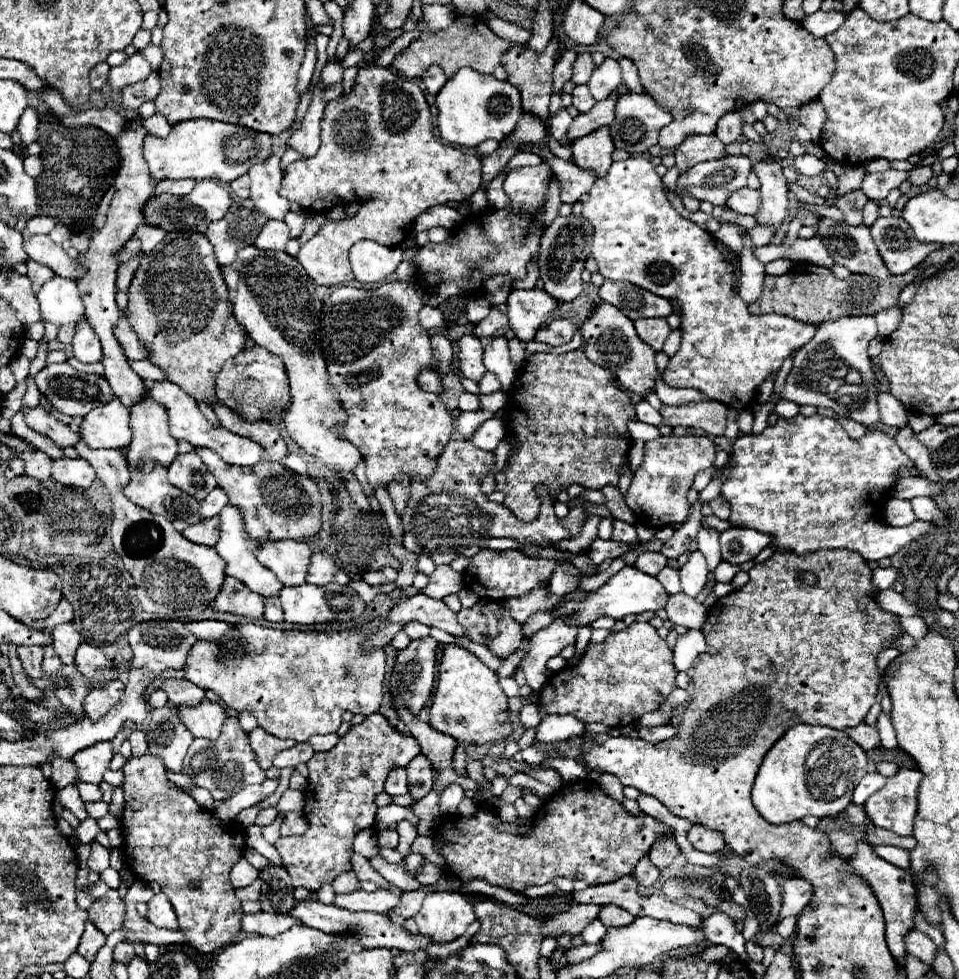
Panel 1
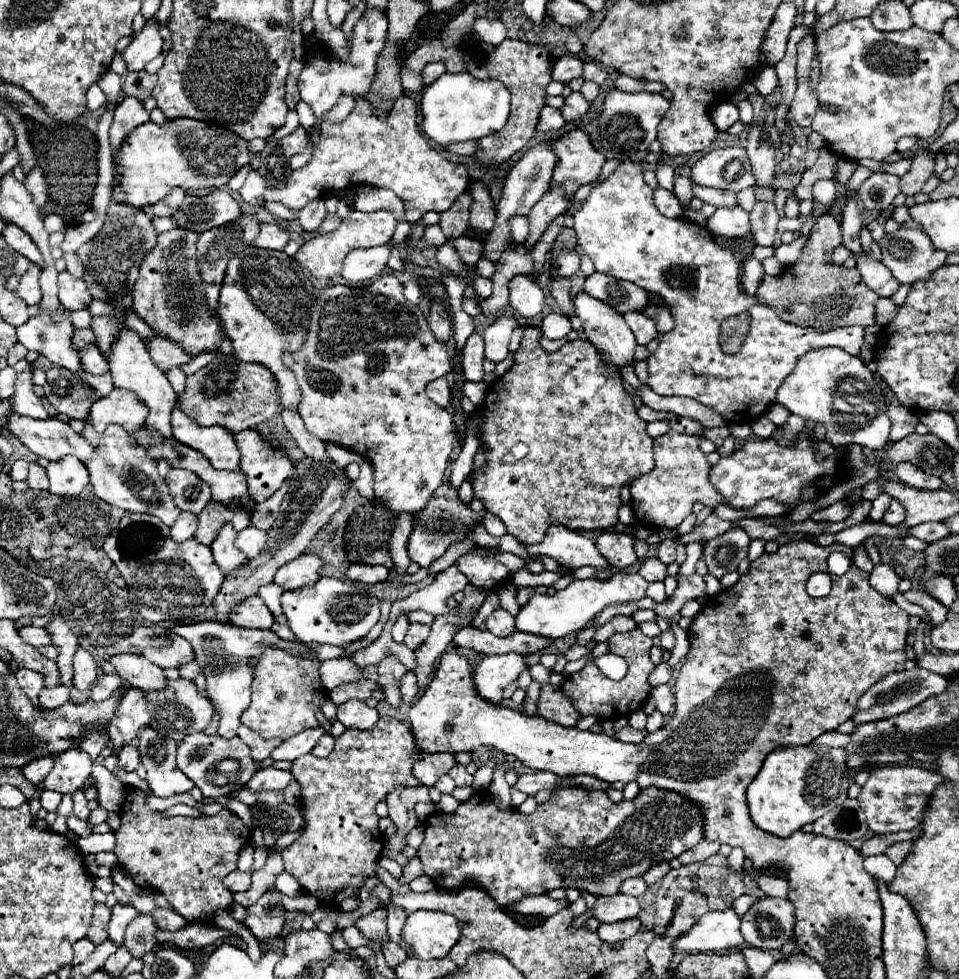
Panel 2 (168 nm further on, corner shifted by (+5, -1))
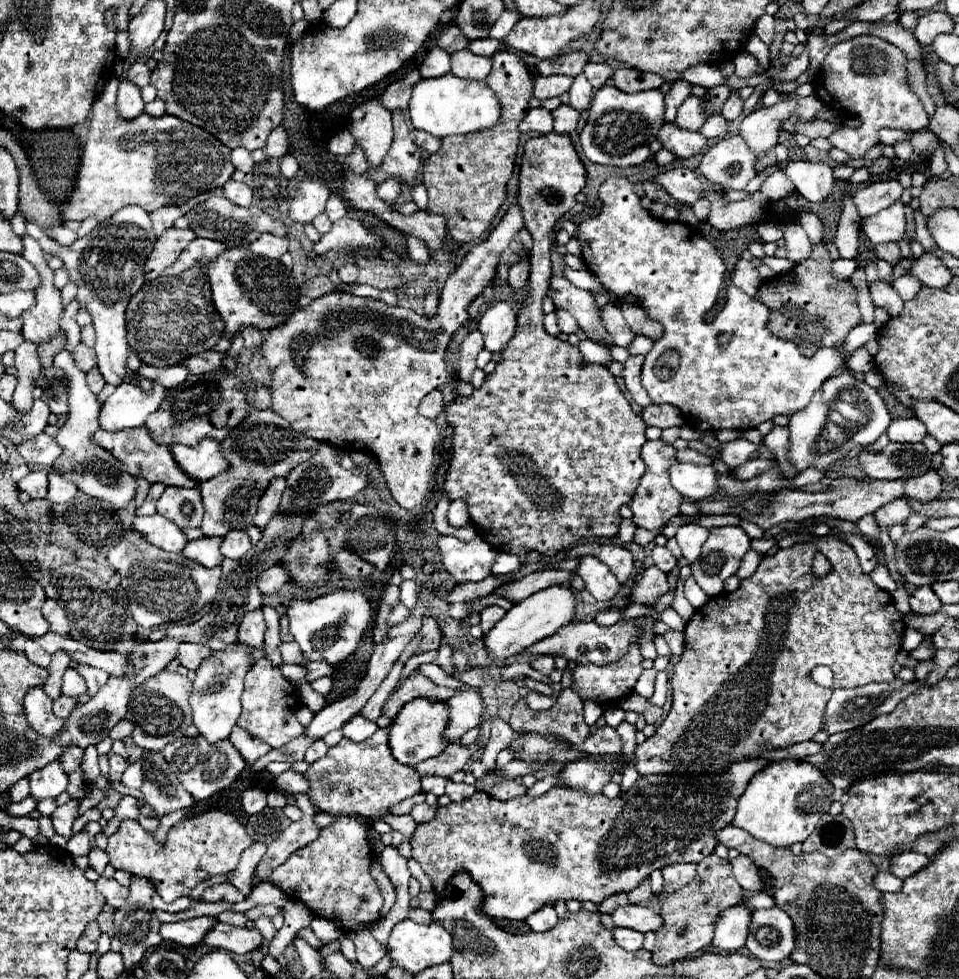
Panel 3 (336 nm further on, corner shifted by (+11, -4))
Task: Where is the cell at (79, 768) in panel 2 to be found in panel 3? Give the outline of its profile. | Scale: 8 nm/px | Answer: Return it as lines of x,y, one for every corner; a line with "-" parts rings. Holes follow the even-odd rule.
52,761
30,775
30,793
38,801
46,797
58,797
62,791
66,791
66,785
68,773
60,767
60,761

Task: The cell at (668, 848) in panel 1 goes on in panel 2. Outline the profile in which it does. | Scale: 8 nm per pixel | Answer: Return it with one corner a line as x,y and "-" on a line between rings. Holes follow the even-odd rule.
660,862
660,864
652,866
652,868
650,868
642,878
644,878
644,882
646,882
648,886
652,886
652,884
656,884
658,880
662,880
662,876
664,876
668,870
670,870
668,862

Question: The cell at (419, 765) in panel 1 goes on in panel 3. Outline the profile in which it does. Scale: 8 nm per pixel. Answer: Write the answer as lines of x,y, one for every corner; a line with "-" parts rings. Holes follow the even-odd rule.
450,743
438,757
418,763
414,769
420,777
424,777
424,775
452,777
456,771
464,769
464,765
470,761
470,757
476,753
476,749
478,749
476,743
472,743
470,747
462,747
460,743

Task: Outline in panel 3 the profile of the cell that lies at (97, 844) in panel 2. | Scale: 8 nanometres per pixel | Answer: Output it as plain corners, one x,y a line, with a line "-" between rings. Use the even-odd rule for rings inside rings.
90,847
88,857
90,857
90,865
92,865
98,873
102,873
104,867
108,865
108,855
106,855
106,851
102,851
102,849
98,849
98,847

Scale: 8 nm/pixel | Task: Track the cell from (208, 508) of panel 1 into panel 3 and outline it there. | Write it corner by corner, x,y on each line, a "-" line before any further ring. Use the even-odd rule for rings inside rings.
148,515
148,517
134,517
132,527
140,531
152,545
164,549
164,551
182,551
188,543
186,535
176,527
172,521
164,519
162,515

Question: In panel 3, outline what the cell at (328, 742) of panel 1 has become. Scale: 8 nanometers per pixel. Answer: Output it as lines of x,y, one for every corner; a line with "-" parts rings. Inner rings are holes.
320,739
320,741
316,741
316,743
312,743
312,745
310,745
310,749
308,749
308,751
306,751
306,755
304,755
304,761
314,763
314,761
322,759
326,753
328,753
328,745

